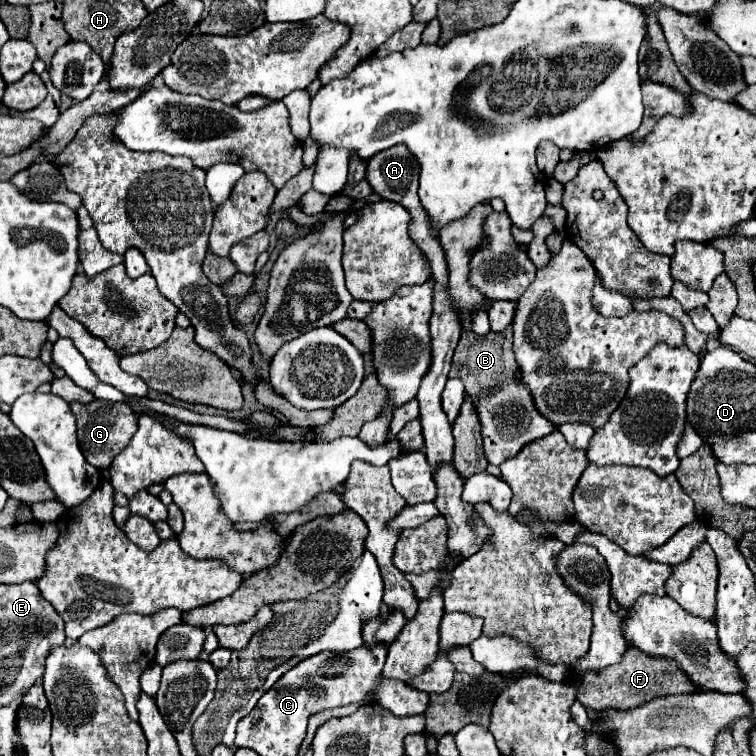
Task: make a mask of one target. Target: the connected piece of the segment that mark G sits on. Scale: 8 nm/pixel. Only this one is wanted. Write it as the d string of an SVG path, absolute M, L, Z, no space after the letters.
M93 400L87 406L73 402L71 410L77 418L77 436L83 456L103 456L105 464L111 464L111 456L117 456L131 440L137 428L137 414L131 410L129 404L121 402L107 402L107 400Z

